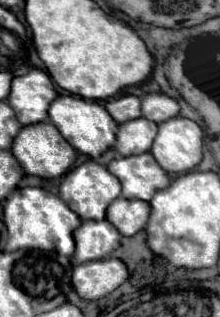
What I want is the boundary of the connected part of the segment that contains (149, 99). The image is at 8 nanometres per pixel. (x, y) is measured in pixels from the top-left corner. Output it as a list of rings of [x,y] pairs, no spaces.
[[[149,93],[143,97],[143,117],[155,123],[163,123],[179,115],[179,103],[165,93]]]

